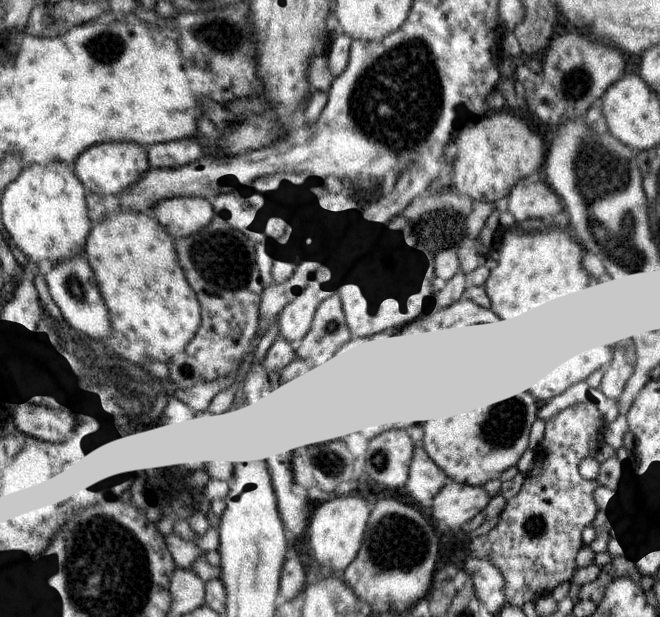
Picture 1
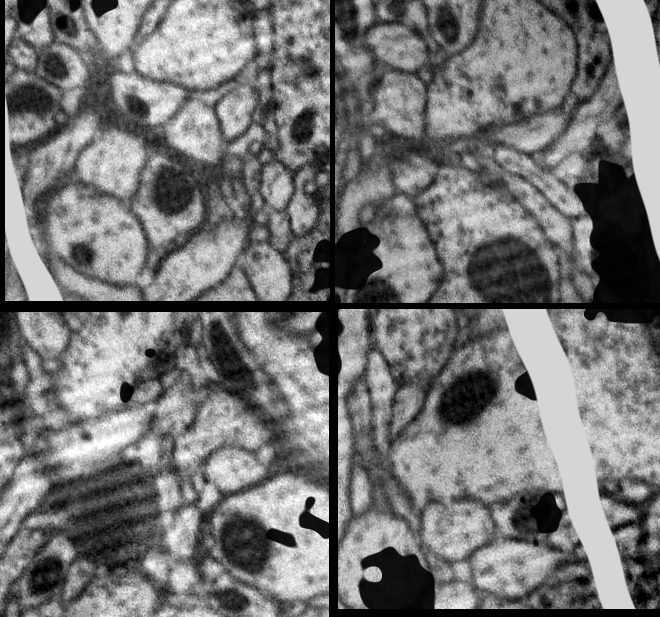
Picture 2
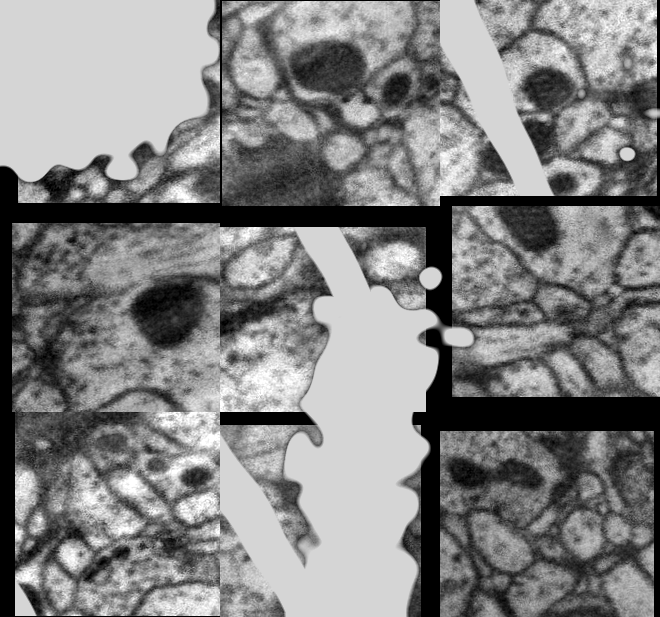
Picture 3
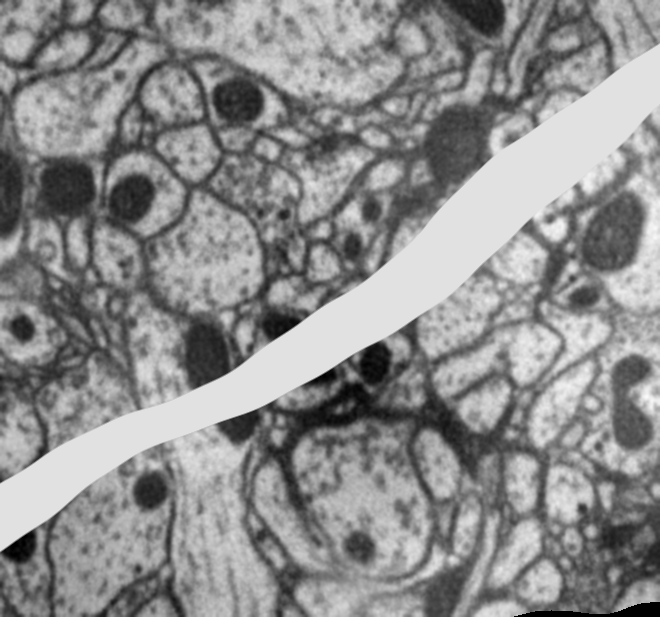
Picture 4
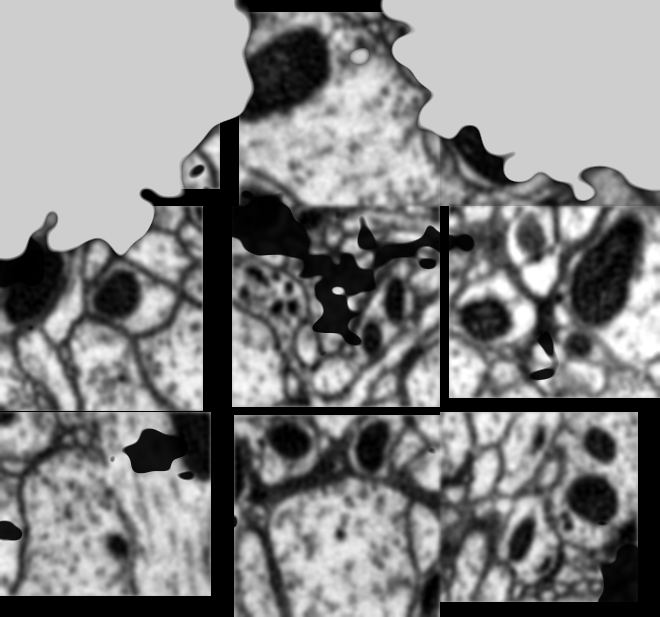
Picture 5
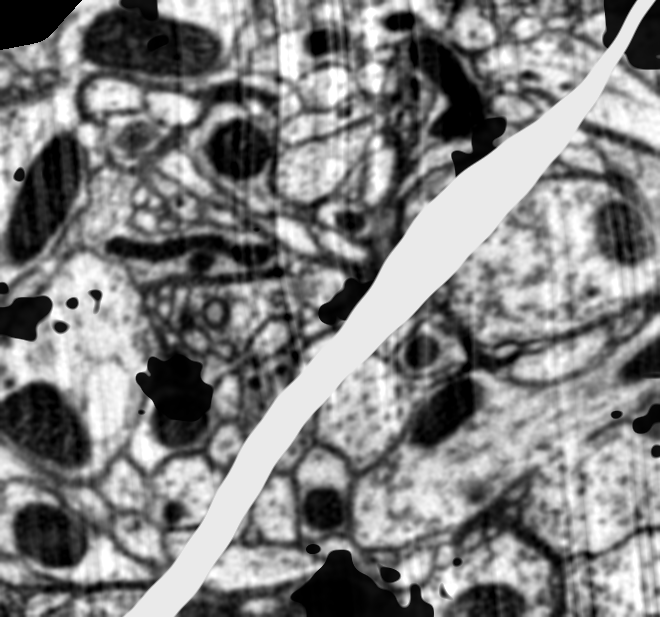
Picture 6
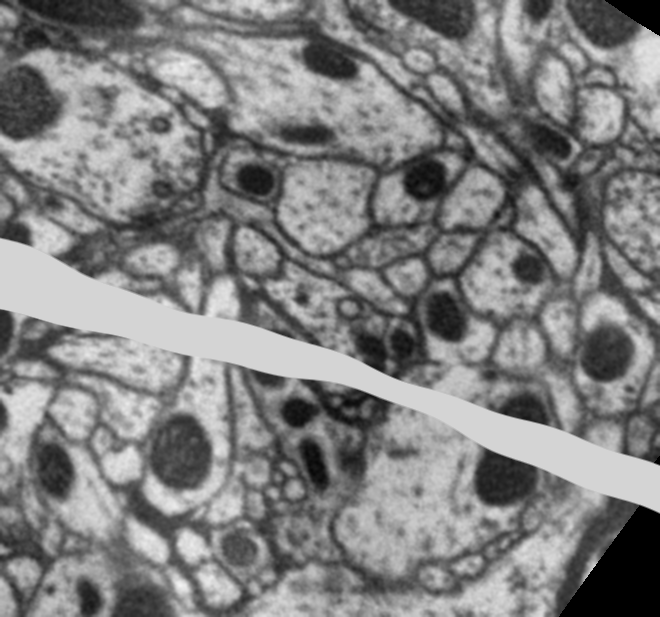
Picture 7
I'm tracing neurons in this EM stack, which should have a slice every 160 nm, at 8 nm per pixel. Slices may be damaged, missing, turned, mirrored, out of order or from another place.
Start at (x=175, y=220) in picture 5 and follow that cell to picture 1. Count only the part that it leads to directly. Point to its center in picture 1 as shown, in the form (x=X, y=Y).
(x=106, y=170)

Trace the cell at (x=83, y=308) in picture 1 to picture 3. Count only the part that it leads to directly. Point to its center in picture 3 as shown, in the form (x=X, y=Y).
(x=537, y=71)

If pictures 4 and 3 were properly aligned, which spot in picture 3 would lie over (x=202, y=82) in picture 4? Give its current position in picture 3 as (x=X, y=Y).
(x=627, y=227)

